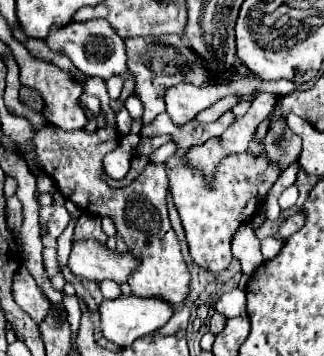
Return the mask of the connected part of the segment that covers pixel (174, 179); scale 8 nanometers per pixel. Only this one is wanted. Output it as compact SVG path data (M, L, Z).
M229 110L229 112L221 114L215 122L203 124L197 120L191 120L189 124L175 128L175 124L171 122L171 118L167 114L159 114L149 126L143 126L141 130L141 135L145 137L169 135L171 142L175 142L175 146L177 146L177 152L171 158L167 158L167 162L165 162L167 176L169 176L169 192L171 192L175 208L181 216L187 244L189 244L195 264L199 264L201 268L211 270L211 272L221 272L229 266L229 262L233 260L231 240L233 240L235 232L239 230L241 224L251 222L251 218L261 210L271 186L277 182L277 178L281 174L279 164L269 160L265 152L261 152L261 154L245 152L245 154L225 156L225 160L221 160L221 164L217 166L217 172L213 174L211 184L205 182L201 170L187 164L189 148L205 144L205 140L209 140L209 138L221 136L225 132L225 128L229 128L229 124L233 124L233 120L235 120L235 114Z

